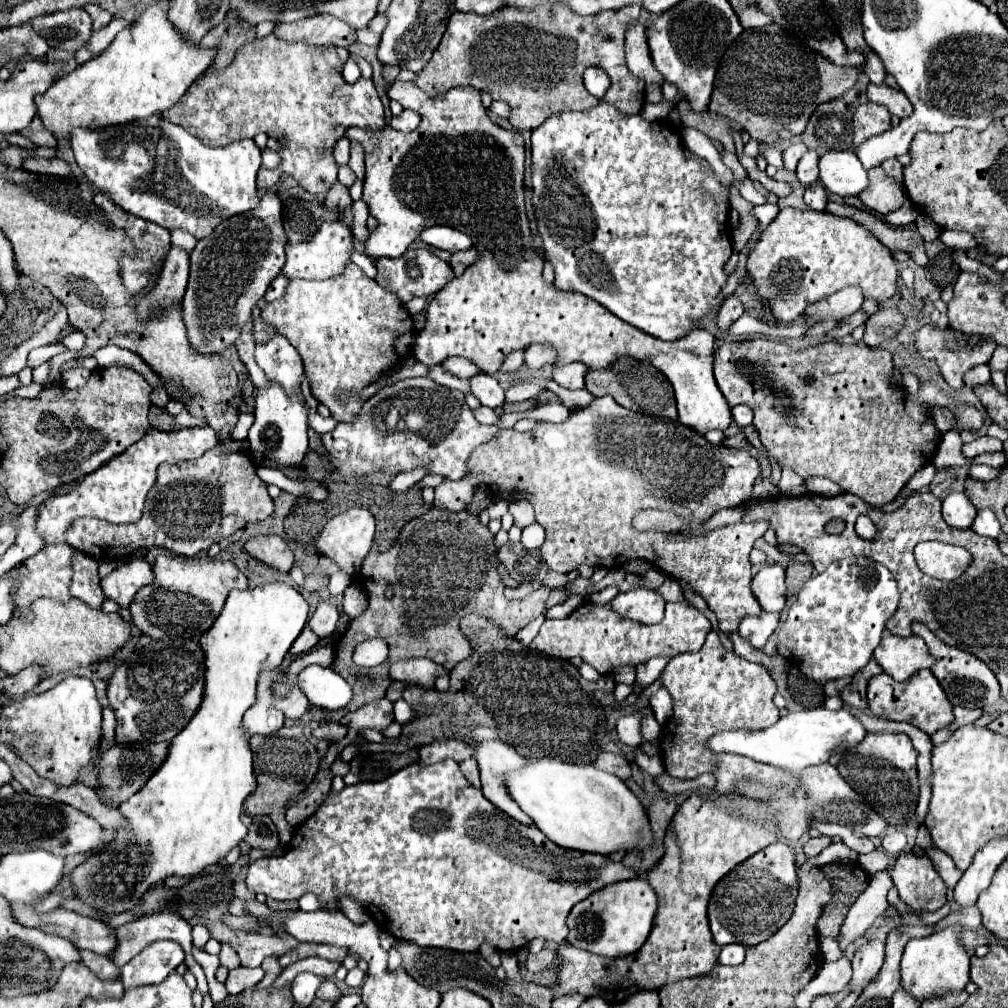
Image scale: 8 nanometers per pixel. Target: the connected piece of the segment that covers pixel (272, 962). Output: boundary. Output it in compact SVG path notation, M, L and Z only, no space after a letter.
M274 956L265 958L264 962L262 962L262 968L266 970L266 976L264 976L264 980L258 982L254 988L268 988L268 986L274 982L274 978L278 976L278 972L282 970L280 964L278 964L278 958L274 958Z

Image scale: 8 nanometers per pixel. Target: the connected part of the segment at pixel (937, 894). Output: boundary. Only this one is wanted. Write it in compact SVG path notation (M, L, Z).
M902 852L892 866L892 880L912 912L936 912L946 904L946 884L926 854Z

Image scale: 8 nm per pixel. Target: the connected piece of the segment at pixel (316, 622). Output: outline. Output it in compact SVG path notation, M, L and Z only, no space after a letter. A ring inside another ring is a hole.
M322 602L318 606L318 610L314 612L314 616L308 620L308 626L310 626L310 630L314 630L316 636L326 638L334 632L338 618L340 618L338 610L330 602Z

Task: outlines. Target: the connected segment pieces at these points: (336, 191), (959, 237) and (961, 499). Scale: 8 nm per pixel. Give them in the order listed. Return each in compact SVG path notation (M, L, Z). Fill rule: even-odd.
M336 182L328 194L326 194L326 200L324 200L324 206L326 208L338 208L338 210L346 210L348 206L352 206L352 198L348 194L348 188L342 186L340 182Z
M944 230L940 234L940 240L948 246L948 248L960 248L960 250L970 250L976 246L976 240L972 234L968 232L950 232L950 230Z
M950 492L942 502L944 522L954 528L970 528L978 510L964 492Z

